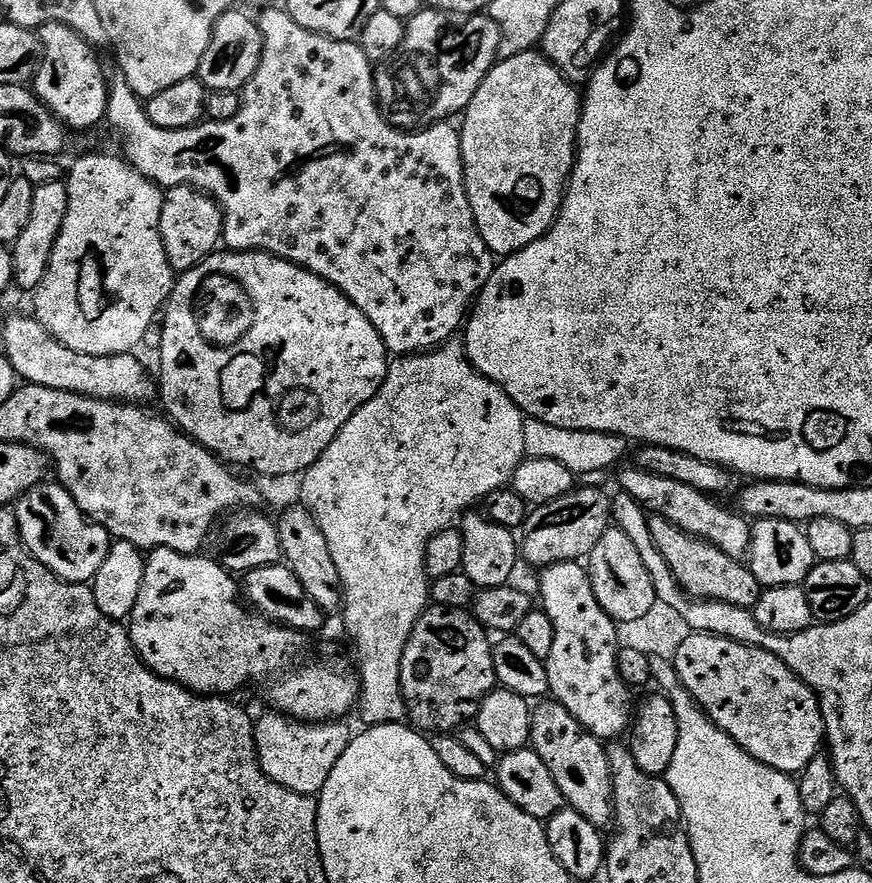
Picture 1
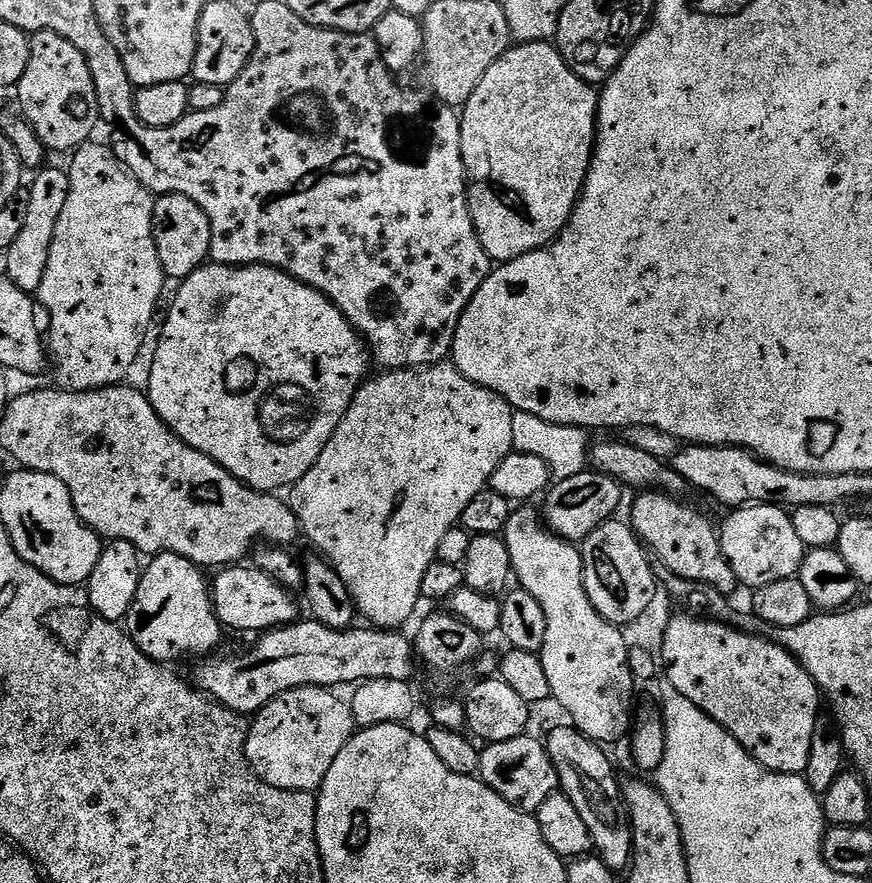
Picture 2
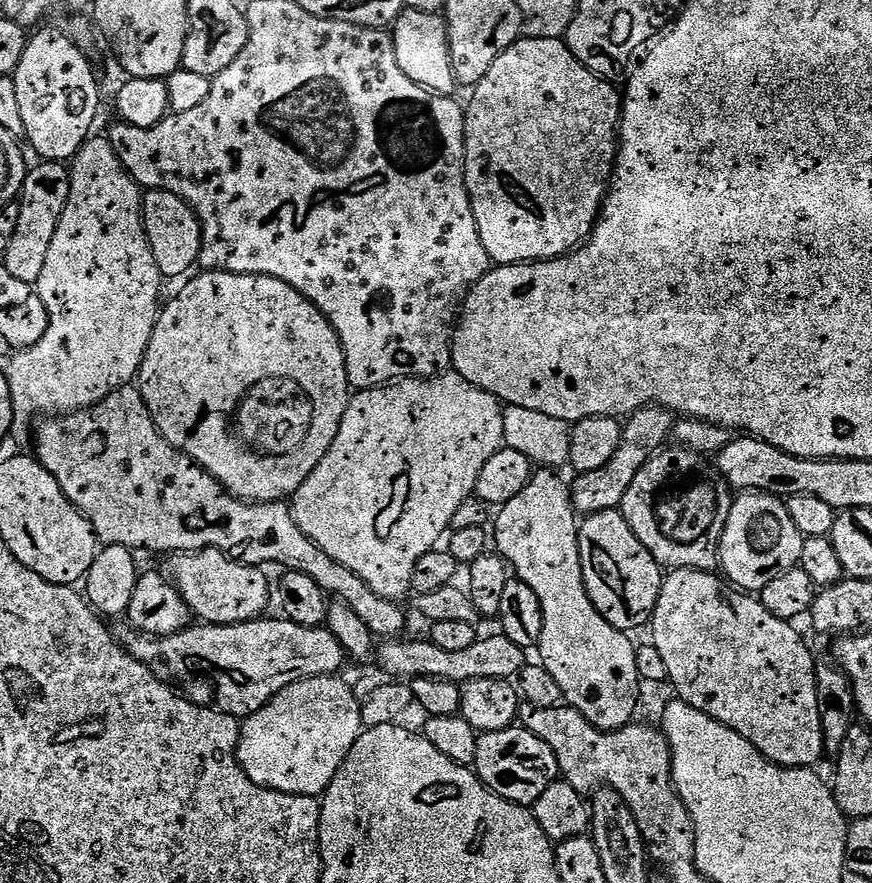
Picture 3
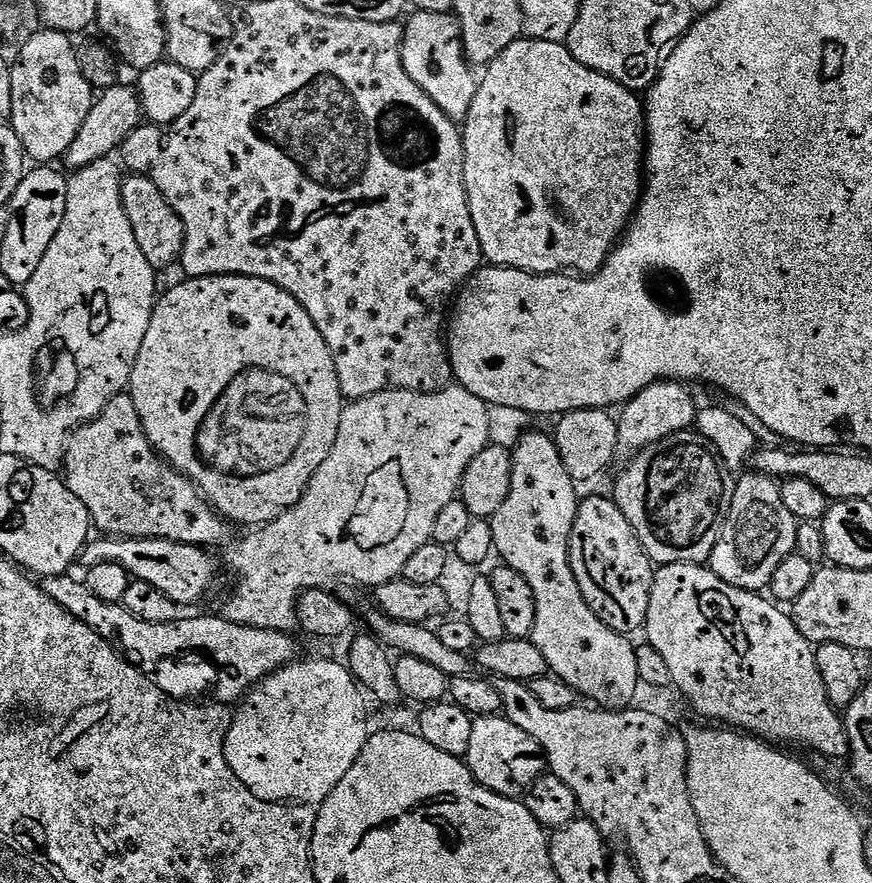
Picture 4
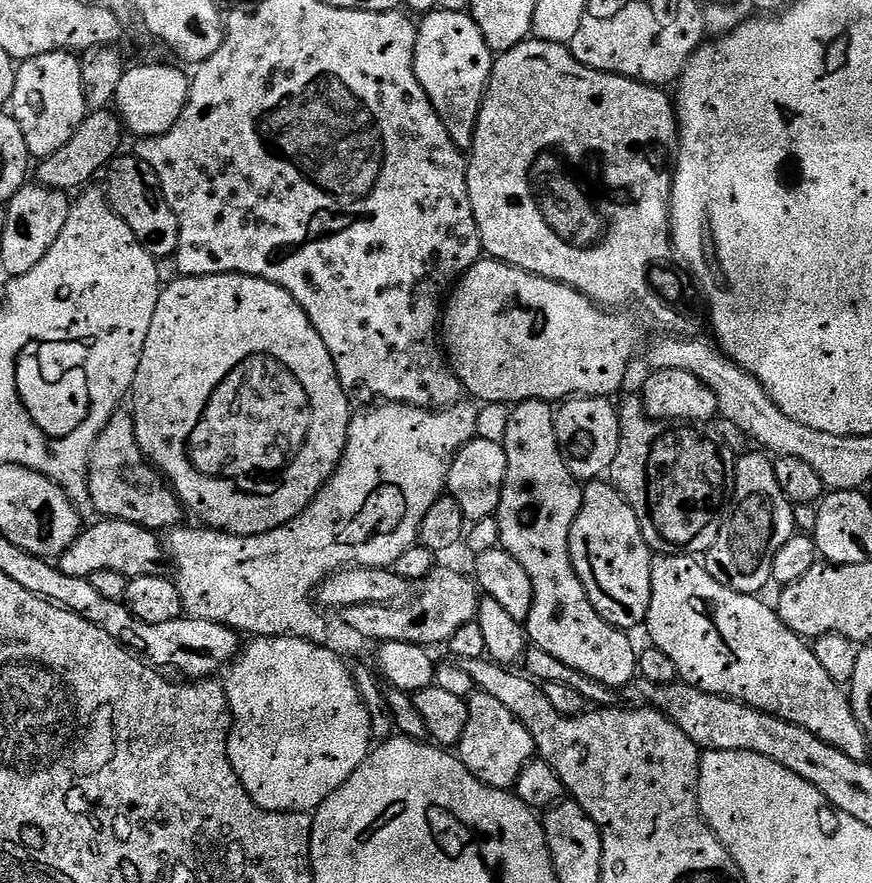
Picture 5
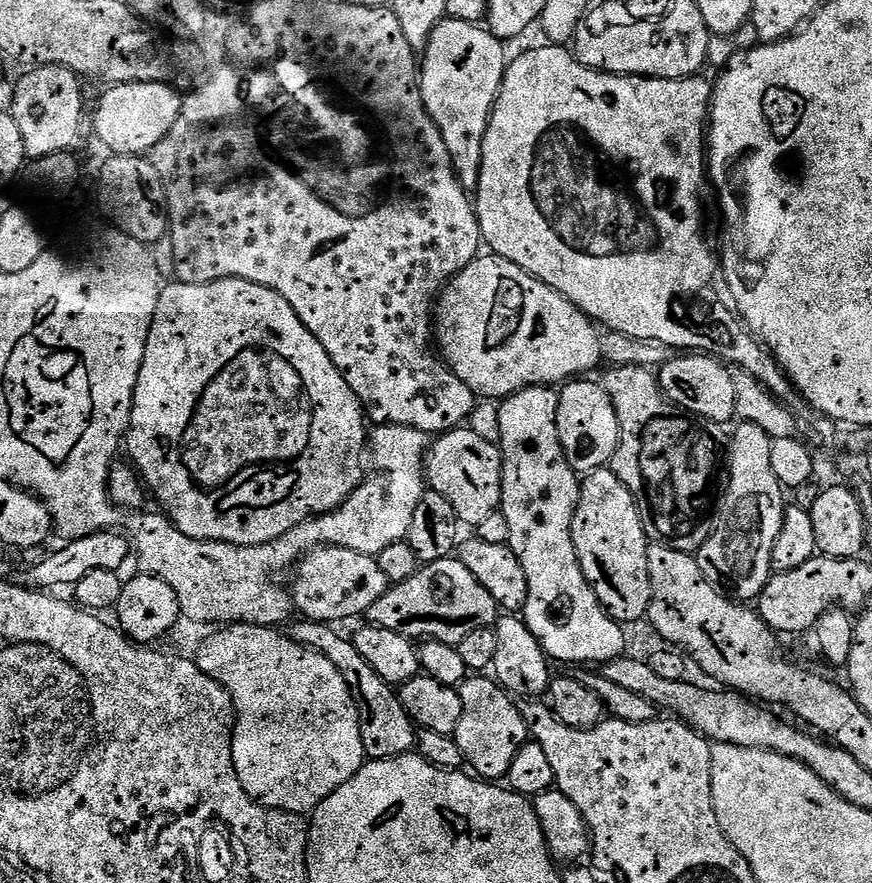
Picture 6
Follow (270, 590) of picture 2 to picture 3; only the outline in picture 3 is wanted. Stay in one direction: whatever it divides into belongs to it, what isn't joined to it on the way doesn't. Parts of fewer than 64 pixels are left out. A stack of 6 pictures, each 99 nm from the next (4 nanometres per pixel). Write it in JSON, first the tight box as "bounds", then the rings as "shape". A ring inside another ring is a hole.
{"bounds":[162,548,268,624],"shape":[[[216,548],[172,554],[162,567],[186,602],[189,613],[205,624],[241,624],[258,620],[268,608],[268,580],[255,564],[243,564]]]}

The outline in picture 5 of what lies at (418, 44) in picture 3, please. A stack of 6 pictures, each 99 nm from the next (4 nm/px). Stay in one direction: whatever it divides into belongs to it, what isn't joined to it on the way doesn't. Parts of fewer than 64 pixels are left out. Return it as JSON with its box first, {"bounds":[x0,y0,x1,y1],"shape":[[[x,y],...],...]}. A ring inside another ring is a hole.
{"bounds":[414,10,494,150],"shape":[[[436,10],[425,15],[421,20],[424,21],[419,21],[416,45],[414,46],[414,74],[418,78],[422,90],[428,95],[428,101],[444,120],[446,130],[456,147],[461,150],[471,149],[472,139],[475,138],[476,119],[479,117],[484,94],[492,76],[494,53],[482,38],[482,30],[478,30],[474,18],[467,11]]]}

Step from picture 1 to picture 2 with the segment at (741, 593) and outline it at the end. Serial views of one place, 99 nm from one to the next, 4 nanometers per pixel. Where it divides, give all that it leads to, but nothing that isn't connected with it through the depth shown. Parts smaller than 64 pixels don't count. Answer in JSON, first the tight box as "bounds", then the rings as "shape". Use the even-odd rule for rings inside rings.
{"bounds":[630,490,738,594],"shape":[[[644,490],[637,496],[640,497],[632,504],[630,527],[646,545],[647,551],[665,564],[663,567],[667,571],[716,592],[732,594],[738,588],[734,570],[724,557],[717,525],[712,525],[698,509],[683,504],[683,499],[666,492]]]}

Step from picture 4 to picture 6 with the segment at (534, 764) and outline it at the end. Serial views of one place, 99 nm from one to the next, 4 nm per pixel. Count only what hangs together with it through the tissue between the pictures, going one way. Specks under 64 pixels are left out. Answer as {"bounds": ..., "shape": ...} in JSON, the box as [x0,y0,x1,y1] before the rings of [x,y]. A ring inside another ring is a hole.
{"bounds":[454,675,530,782],"shape":[[[469,675],[458,685],[462,698],[462,722],[458,722],[454,739],[462,750],[464,764],[477,777],[496,782],[507,777],[514,754],[518,754],[523,744],[529,743],[530,724],[520,713],[519,706],[515,704],[517,701],[495,679],[487,680],[484,676],[487,675]]]}

